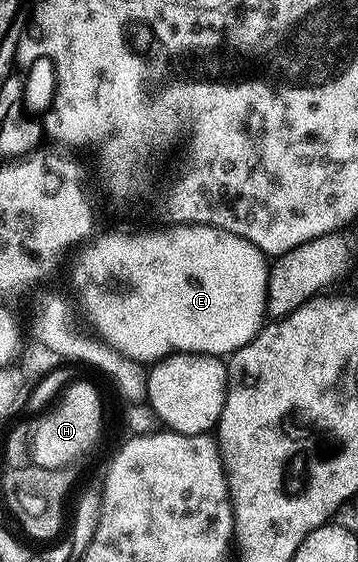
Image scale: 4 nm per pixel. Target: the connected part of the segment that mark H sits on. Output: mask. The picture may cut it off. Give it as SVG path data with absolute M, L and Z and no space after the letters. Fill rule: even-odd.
M78 378L70 382L59 395L55 402L37 419L36 432L33 443L30 445L32 455L32 466L55 469L56 467L67 467L76 464L80 455L85 455L101 439L101 426L105 423L105 407L101 404L101 395L97 387L87 380Z

